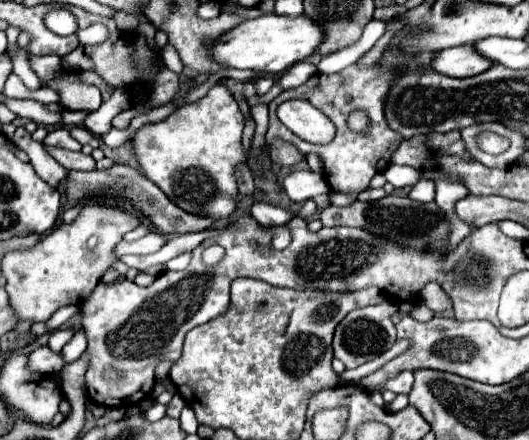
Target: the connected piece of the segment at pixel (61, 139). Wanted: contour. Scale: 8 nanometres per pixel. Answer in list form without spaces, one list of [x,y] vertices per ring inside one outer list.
[[[56,128],[56,130],[50,130],[48,136],[44,138],[44,146],[56,146],[56,148],[64,148],[64,150],[72,150],[72,148],[82,149],[82,145],[76,142],[70,132],[66,128]]]

